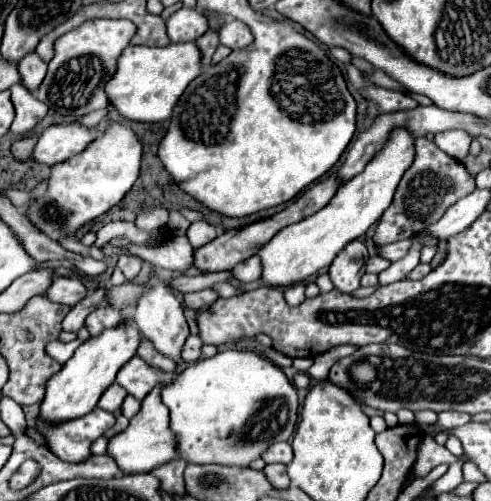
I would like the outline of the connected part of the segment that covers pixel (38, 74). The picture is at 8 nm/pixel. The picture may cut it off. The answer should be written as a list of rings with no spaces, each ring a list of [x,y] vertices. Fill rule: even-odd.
[[[28,52],[28,56],[24,56],[24,60],[20,60],[18,70],[22,74],[22,84],[36,92],[36,88],[40,86],[40,82],[46,76],[46,62],[36,54],[36,52]]]

